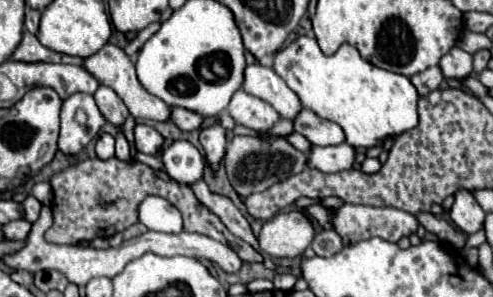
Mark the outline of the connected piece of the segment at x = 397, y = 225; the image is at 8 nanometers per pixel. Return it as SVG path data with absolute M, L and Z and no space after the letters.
M343 203L341 207L333 209L329 213L329 217L331 217L333 229L339 233L345 247L355 245L359 241L367 241L371 237L379 237L389 243L397 243L401 237L409 237L409 235L417 233L417 227L419 227L419 221L411 213L395 209L395 207L371 207L371 205Z

